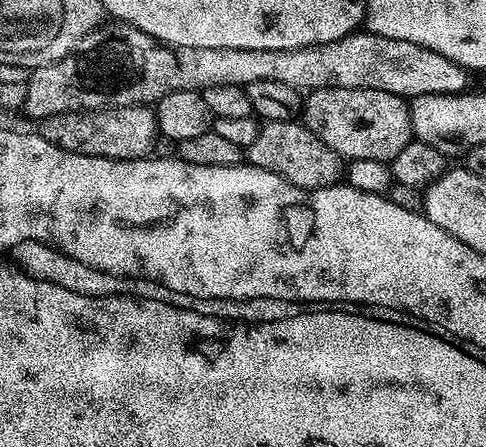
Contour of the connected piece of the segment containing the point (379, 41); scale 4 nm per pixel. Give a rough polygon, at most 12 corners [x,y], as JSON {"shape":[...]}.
{"shape":[[109,21],[30,70],[23,111],[283,81],[459,95],[455,61],[372,33],[294,51],[171,47]]}

